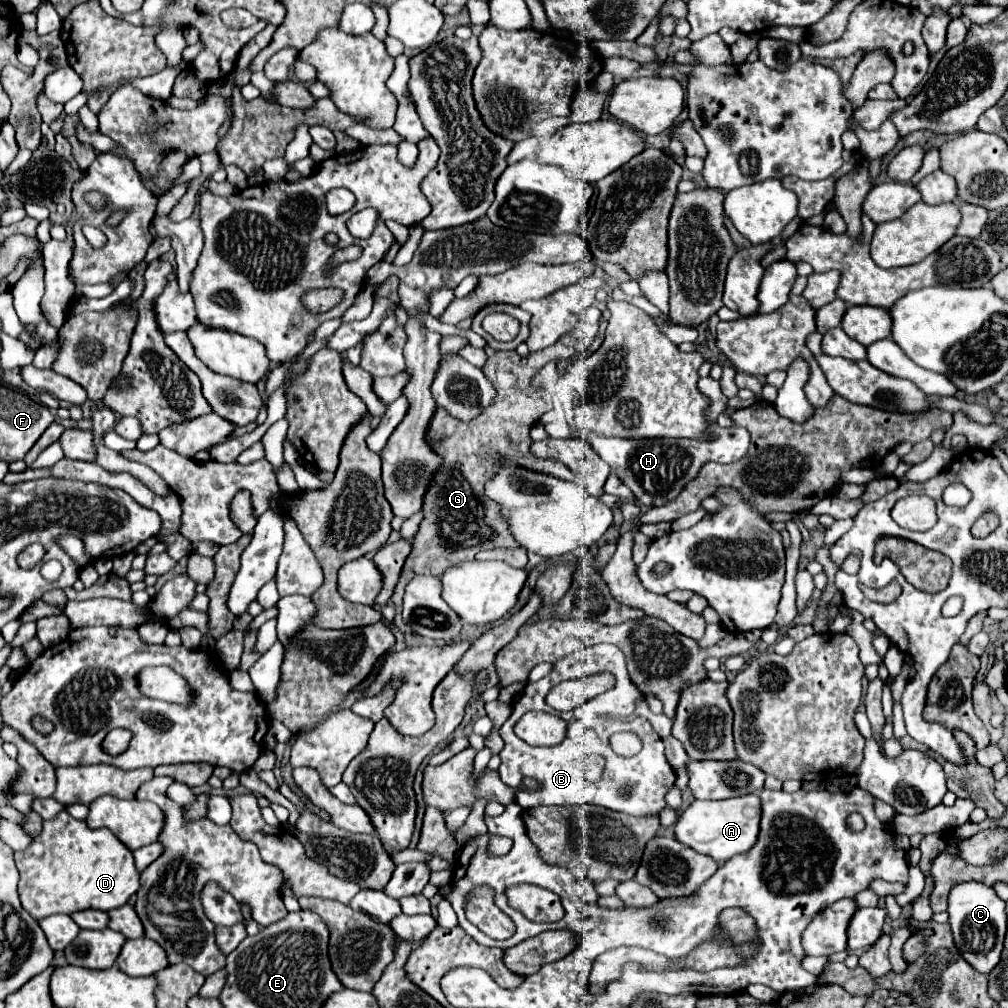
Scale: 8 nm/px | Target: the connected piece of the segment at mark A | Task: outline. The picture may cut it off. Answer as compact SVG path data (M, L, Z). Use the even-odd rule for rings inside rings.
M742 795L734 799L722 801L692 801L674 823L674 837L692 847L694 851L712 857L716 863L724 863L730 857L748 851L756 837L760 825L760 797L758 795Z

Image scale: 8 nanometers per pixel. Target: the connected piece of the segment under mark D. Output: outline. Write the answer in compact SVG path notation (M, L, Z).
M60 811L54 819L42 823L42 833L30 843L28 851L18 853L16 867L20 871L20 883L18 893L22 907L38 921L42 917L54 915L54 913L74 913L84 909L100 909L100 911L112 911L122 907L130 895L138 891L138 879L140 873L134 867L132 853L110 833L108 829L92 831L84 821L78 821L70 817L66 811Z

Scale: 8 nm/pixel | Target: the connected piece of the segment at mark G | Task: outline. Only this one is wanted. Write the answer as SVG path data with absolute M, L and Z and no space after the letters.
M590 307L588 311L584 311L576 329L562 337L562 341L570 341L570 347L558 341L538 353L530 353L528 357L522 357L516 351L496 351L492 347L486 347L488 361L482 371L494 385L496 397L476 419L460 421L446 413L446 409L436 407L426 429L426 443L434 449L436 455L442 457L442 465L440 471L432 475L432 481L424 493L424 519L412 539L412 551L404 563L402 575L390 599L396 607L402 605L404 587L410 577L418 573L440 577L450 565L458 561L472 561L478 551L494 547L516 547L516 541L510 535L506 521L502 521L498 507L484 495L484 483L494 471L498 471L498 465L502 465L502 461L514 461L516 465L526 465L526 469L550 473L566 481L576 479L574 473L560 461L538 459L530 449L534 443L530 437L530 427L546 411L552 409L550 395L546 391L534 389L532 379L548 361L556 357L572 357L586 351L598 333L598 319L598 307Z

